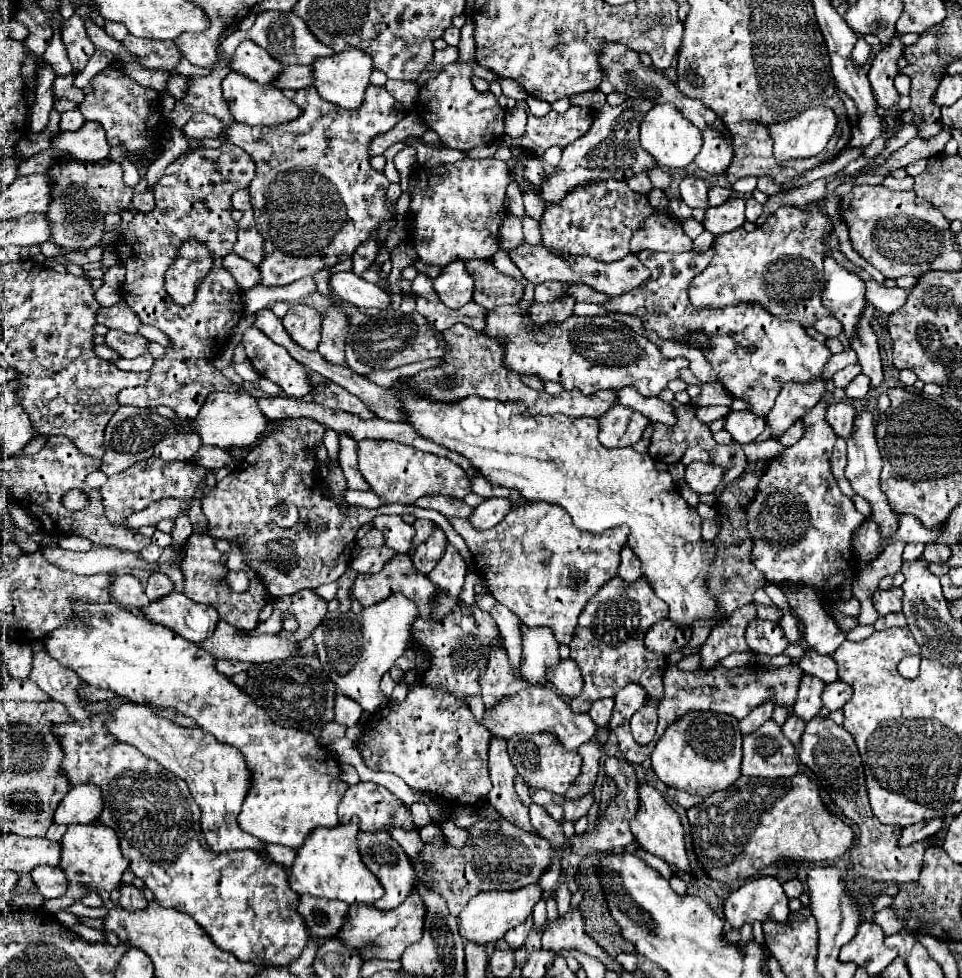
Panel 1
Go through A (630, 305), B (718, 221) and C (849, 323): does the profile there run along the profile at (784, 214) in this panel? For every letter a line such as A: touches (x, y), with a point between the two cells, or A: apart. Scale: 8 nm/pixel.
A: touches (738, 302)
B: touches (729, 231)
C: touches (821, 299)

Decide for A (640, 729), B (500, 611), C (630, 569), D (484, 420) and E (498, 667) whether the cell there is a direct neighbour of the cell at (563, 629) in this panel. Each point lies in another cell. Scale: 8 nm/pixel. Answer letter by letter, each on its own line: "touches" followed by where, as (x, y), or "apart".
A: touches (585, 605)
B: touches (510, 610)
C: touches (620, 557)
D: touches (577, 526)
E: apart

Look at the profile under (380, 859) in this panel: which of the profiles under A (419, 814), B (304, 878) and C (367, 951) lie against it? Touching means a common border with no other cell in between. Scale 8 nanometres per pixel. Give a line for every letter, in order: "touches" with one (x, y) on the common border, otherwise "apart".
A: apart
B: touches (369, 869)
C: touches (396, 906)

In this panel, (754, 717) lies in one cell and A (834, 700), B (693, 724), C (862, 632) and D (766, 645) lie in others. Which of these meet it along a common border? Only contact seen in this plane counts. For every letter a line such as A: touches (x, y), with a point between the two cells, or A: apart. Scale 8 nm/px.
A: apart
B: touches (739, 728)
C: apart
D: apart

